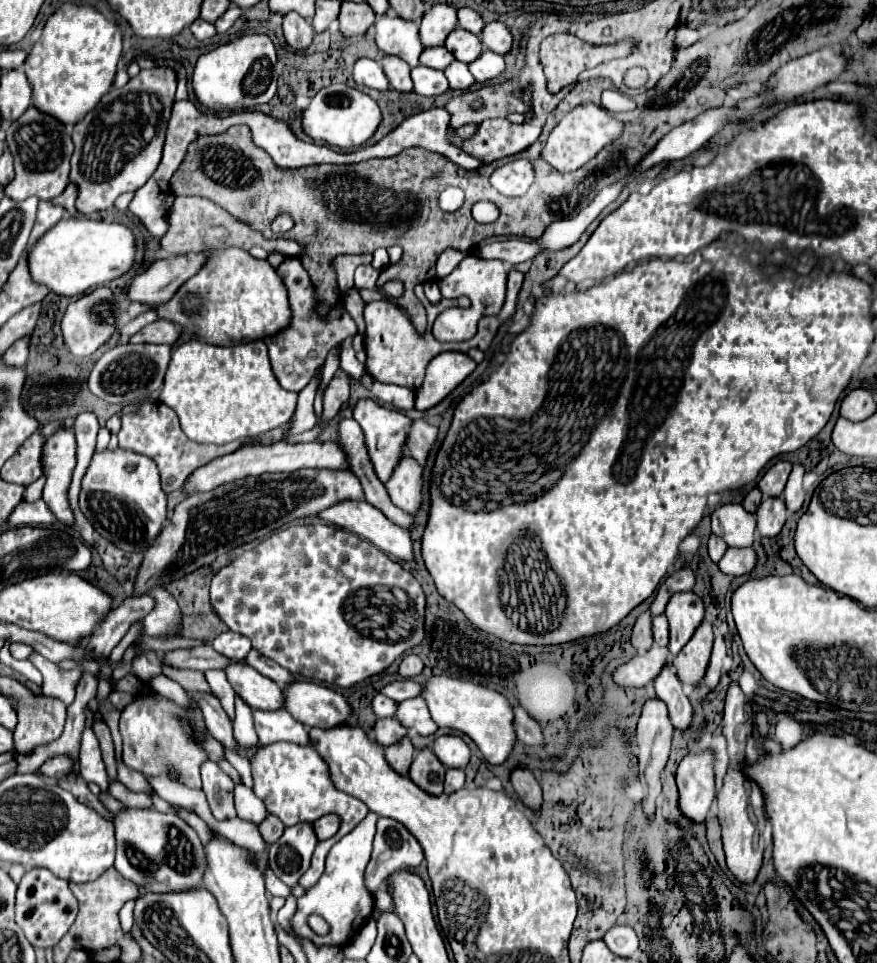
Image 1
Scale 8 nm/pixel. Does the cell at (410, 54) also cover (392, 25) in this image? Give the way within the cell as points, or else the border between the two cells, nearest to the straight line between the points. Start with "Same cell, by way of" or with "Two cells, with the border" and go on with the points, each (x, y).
Same cell, by way of (400, 29)

